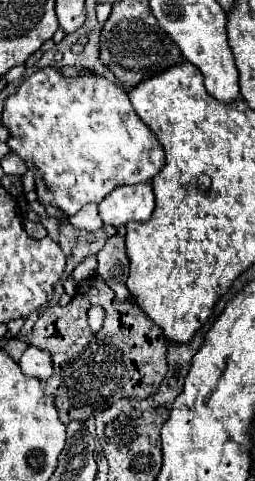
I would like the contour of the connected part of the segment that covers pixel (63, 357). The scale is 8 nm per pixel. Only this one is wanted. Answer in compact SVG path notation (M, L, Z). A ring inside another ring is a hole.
M96 275L82 281L78 285L78 293L66 307L46 307L40 315L40 349L52 353L52 375L46 381L44 391L54 395L54 405L58 409L58 417L64 425L70 421L86 421L92 413L106 409L106 399L146 399L154 395L166 375L166 337L162 329L146 317L146 313L138 307L138 303L118 301L114 291ZM94 305L102 305L106 309L106 319L100 331L92 331L88 325L88 309Z

